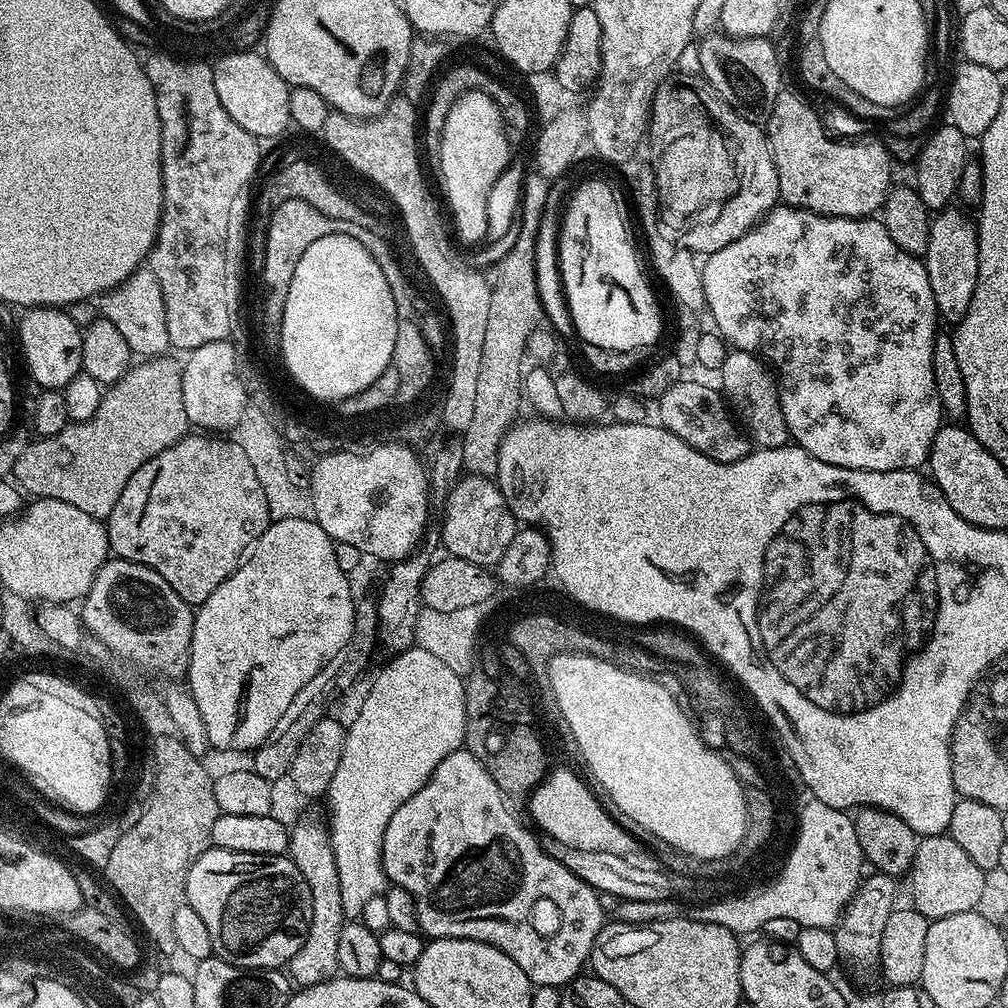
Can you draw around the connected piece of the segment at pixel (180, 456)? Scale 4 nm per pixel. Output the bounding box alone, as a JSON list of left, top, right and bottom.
[106,434,270,606]

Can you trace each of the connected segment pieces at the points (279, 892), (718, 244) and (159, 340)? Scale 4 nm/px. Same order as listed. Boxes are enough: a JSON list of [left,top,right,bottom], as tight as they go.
[[184,846,312,969],[688,83,780,254],[99,267,170,358]]

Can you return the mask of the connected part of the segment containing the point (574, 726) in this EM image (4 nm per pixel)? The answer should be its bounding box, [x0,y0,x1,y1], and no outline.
[547,652,748,859]

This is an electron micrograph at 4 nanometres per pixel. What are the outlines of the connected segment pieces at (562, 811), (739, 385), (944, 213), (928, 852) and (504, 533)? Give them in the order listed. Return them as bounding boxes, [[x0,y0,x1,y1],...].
[[526,767,658,870],[718,351,789,448],[923,206,978,326],[910,834,984,921],[442,475,518,566]]

